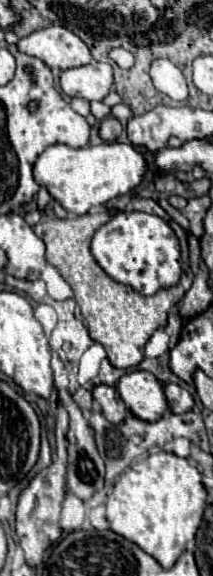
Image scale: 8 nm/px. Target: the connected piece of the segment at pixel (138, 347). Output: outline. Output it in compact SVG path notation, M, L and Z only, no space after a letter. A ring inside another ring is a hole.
M100 212L100 214L84 214L84 216L72 216L72 218L44 218L42 220L42 240L46 244L46 260L52 264L62 278L72 286L74 300L82 312L82 318L86 322L86 328L90 332L90 338L104 346L108 360L114 368L132 368L138 366L144 358L144 344L152 336L154 330L166 326L168 312L180 302L180 298L186 292L186 284L190 284L190 278L184 274L182 280L168 288L160 290L154 296L142 296L130 286L122 286L114 282L94 260L90 252L90 240L92 234L104 226L112 218L112 212Z

